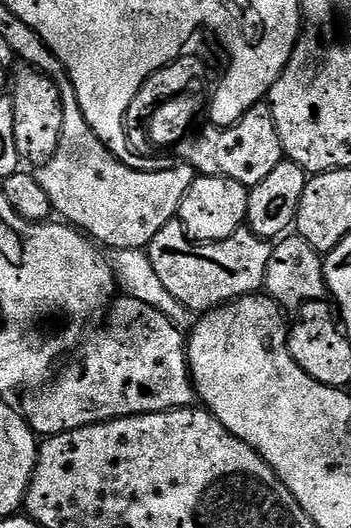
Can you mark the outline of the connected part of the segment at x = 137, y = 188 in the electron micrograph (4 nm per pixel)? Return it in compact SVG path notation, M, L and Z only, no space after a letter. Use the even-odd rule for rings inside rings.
M69 87L62 89L62 106L66 112L66 122L60 131L58 150L56 155L52 155L52 159L48 159L48 163L44 163L36 173L40 187L44 187L44 195L48 195L51 210L63 222L82 230L89 240L102 247L107 245L110 251L145 250L152 243L152 239L156 239L158 232L168 222L177 218L180 203L196 176L194 169L191 165L178 163L168 171L156 171L155 173L136 171L118 158L96 136L92 127L88 127L84 119L84 111L80 111L80 103L73 89Z

